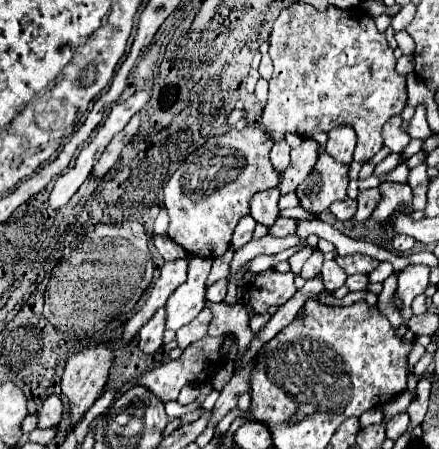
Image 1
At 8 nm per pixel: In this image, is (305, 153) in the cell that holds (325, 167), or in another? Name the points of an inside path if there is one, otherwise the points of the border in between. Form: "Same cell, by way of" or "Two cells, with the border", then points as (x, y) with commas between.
Two cells, with the border (295, 192), (297, 190), (297, 187), (309, 176), (309, 173), (311, 173), (311, 171), (313, 170), (314, 164), (317, 162), (319, 152)

